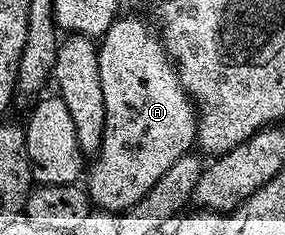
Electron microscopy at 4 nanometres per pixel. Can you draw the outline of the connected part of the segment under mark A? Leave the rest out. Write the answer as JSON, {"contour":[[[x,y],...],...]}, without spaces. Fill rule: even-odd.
{"contour":[[[117,16],[116,22],[104,32],[98,48],[98,71],[102,79],[102,95],[106,99],[106,127],[99,153],[95,154],[92,170],[87,170],[88,200],[100,209],[109,209],[112,215],[128,210],[165,175],[180,156],[193,148],[196,140],[197,112],[192,98],[182,87],[180,74],[157,30],[140,17]]]}

